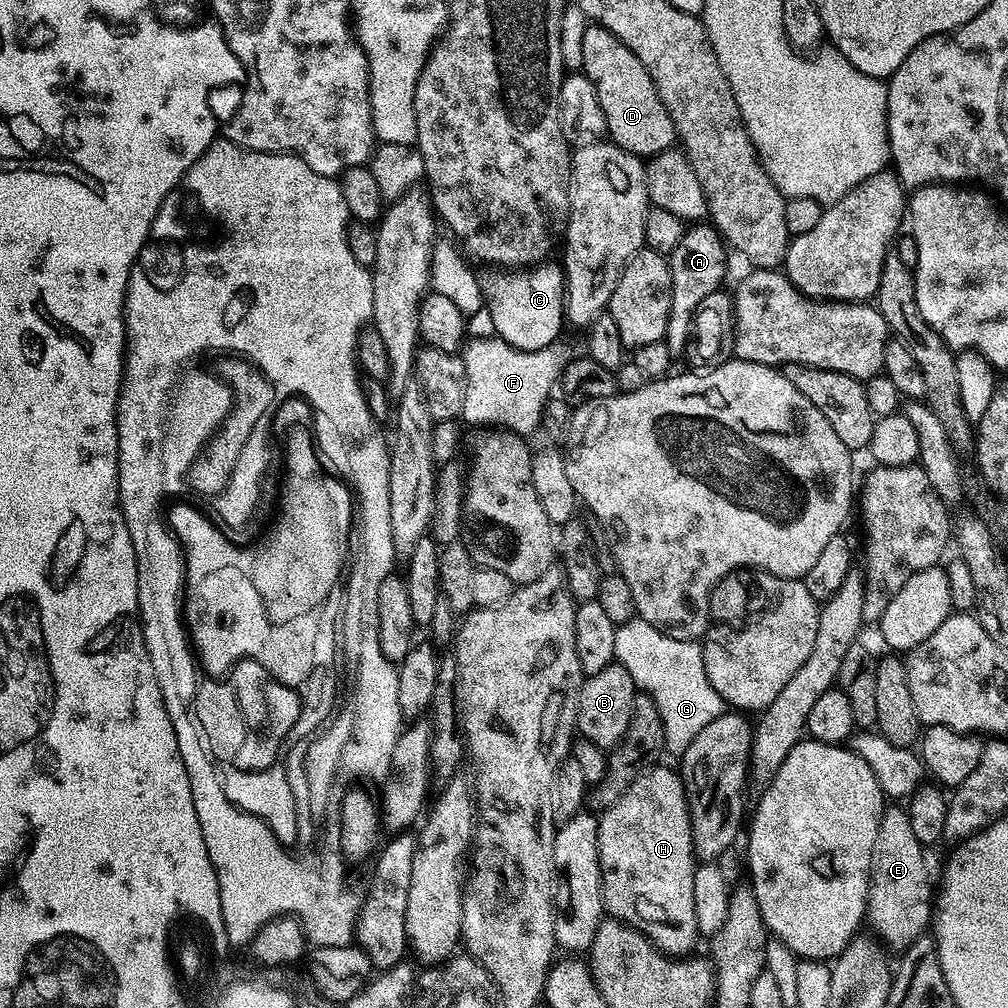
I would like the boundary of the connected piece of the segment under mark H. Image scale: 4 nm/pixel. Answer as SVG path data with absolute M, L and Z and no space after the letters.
M649 767L630 782L627 790L620 795L609 808L603 809L599 813L598 819L598 862L602 870L602 894L604 895L604 911L613 920L623 920L631 928L636 928L642 935L648 937L653 944L662 952L667 952L670 956L677 958L693 951L692 943L698 940L696 930L696 919L694 918L694 870L698 863L698 857L694 850L694 838L692 837L692 823L690 822L690 810L688 809L688 799L684 783L680 781L679 771L672 768Z

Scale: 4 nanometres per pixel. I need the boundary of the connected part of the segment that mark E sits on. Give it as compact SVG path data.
M885 807L878 826L878 838L874 838L872 881L868 887L866 916L870 924L872 920L877 928L875 931L889 945L897 944L900 950L923 935L927 929L924 927L927 924L929 927L934 916L934 888L932 892L932 880L928 877L928 860L924 852L925 845L914 838L907 811L903 807Z

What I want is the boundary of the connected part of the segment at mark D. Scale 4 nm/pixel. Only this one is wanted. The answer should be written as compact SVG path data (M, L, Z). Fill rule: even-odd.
M589 23L582 34L583 75L590 78L602 106L606 136L622 150L641 158L657 156L677 143L676 127L642 62L610 30Z

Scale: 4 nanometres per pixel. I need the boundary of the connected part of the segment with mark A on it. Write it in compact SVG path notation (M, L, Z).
M696 222L685 231L682 242L678 242L672 255L668 257L672 275L672 309L663 341L674 358L683 357L690 347L692 319L698 306L702 306L708 295L721 291L720 279L724 276L724 248L726 249L725 241L711 223Z

